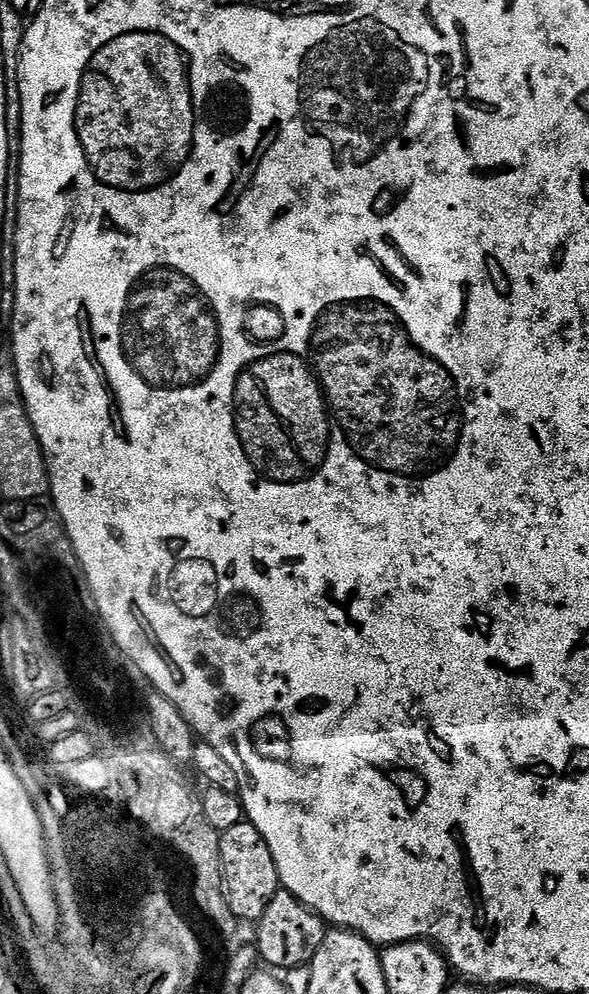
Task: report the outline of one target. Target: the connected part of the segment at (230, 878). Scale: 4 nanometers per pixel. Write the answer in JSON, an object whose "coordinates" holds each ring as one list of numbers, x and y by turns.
{"coordinates":[[241,822,220,832,220,869,224,879,222,897,232,915,240,922,241,920,259,921,270,898,274,898,274,894,280,888,280,879,278,870,274,866,274,854,270,854,270,846,266,846,262,834,258,834,254,825]]}

